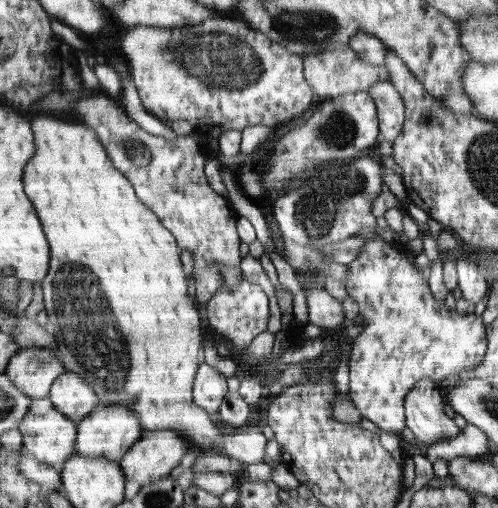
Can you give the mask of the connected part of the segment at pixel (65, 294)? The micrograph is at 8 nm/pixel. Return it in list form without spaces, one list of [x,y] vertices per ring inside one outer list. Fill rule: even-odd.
[[[31,109],[27,115],[32,118],[32,133],[36,135],[37,144],[36,162],[28,166],[28,194],[32,194],[32,202],[36,202],[36,210],[40,210],[40,218],[44,218],[44,232],[52,252],[50,268],[42,285],[44,308],[49,320],[49,329],[53,336],[56,336],[57,346],[54,352],[64,364],[65,370],[84,378],[99,395],[100,405],[118,404],[118,406],[134,410],[138,414],[140,428],[145,434],[153,434],[156,430],[174,430],[180,436],[184,436],[188,442],[192,442],[193,447],[205,448],[206,452],[222,452],[246,465],[264,462],[267,439],[262,430],[252,429],[247,434],[224,434],[218,422],[212,418],[212,413],[208,413],[204,407],[194,401],[194,384],[199,373],[200,348],[202,348],[202,322],[200,322],[194,298],[188,296],[188,280],[186,280],[186,272],[182,270],[180,250],[176,246],[174,235],[163,226],[159,216],[140,201],[134,184],[115,167],[106,148],[99,142],[98,134],[90,126],[74,120],[62,120],[48,112],[35,112]]]

